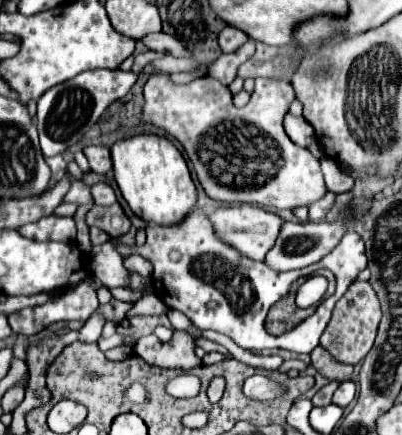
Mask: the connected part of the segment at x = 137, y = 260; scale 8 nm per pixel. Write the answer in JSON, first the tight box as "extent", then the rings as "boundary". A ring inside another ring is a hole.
{"extent":[125,255,153,277],"boundary":[[[131,255],[131,257],[127,257],[127,259],[125,259],[125,267],[131,269],[131,271],[137,271],[137,273],[143,275],[143,277],[151,277],[151,273],[153,273],[151,263],[149,263],[145,257],[141,257],[141,255]]]}

